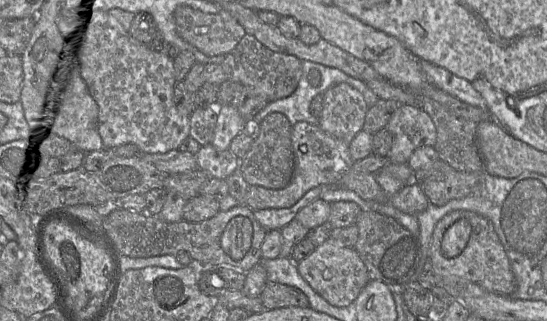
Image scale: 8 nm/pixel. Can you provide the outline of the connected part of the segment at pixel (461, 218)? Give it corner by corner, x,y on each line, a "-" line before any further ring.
452,211
436,224
429,260
431,273
441,280
474,283
488,292
503,296
511,296
517,288
509,258
492,222
472,211

